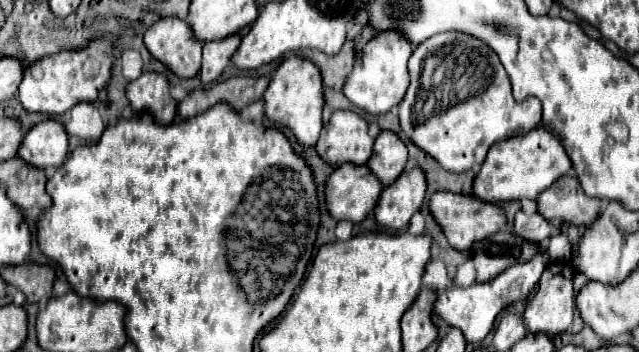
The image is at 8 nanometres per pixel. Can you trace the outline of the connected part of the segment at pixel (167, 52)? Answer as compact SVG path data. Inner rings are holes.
M176 16L154 22L146 34L144 44L150 54L168 64L178 76L192 78L202 64L202 44L194 38L194 30L186 20Z

